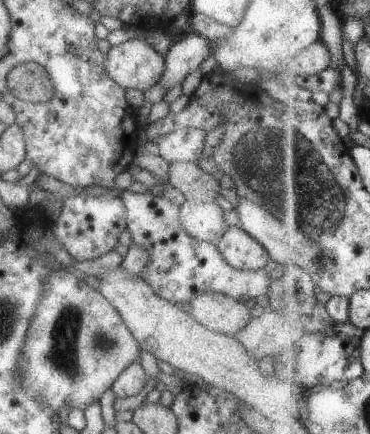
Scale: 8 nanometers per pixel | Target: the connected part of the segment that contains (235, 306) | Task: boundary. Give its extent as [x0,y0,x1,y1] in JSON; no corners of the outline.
[186,292,249,337]

